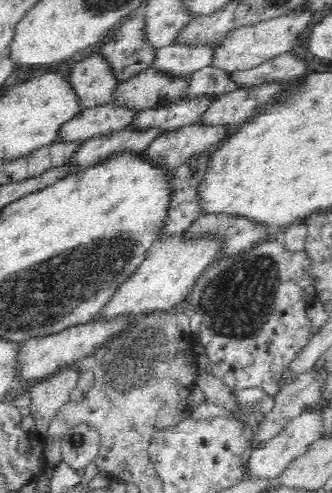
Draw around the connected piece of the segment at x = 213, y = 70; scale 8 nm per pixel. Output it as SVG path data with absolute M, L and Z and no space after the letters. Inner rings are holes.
M215 64L205 66L193 72L189 94L204 94L204 92L228 92L240 86L233 72L220 68Z

